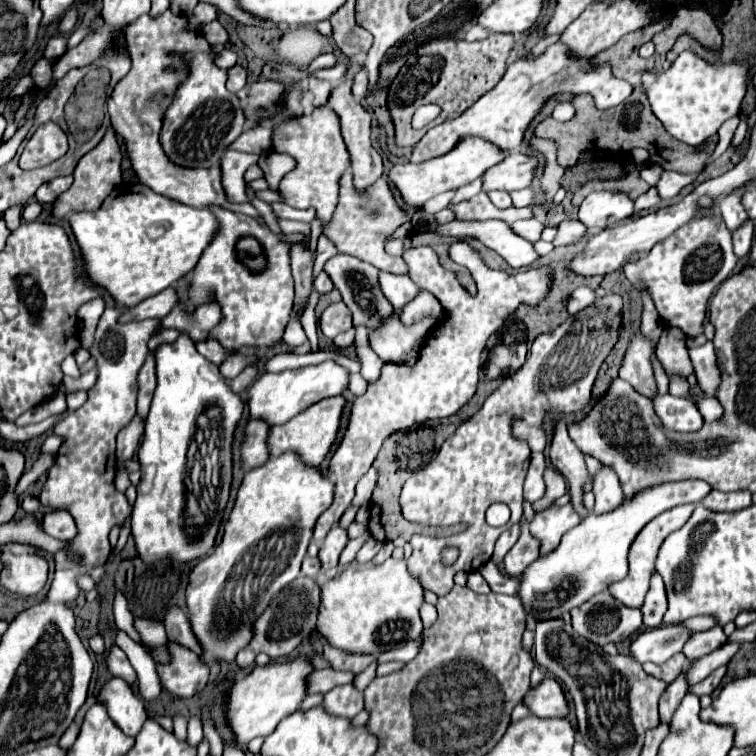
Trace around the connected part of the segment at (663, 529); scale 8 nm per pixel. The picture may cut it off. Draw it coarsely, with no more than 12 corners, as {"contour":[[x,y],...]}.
{"contour":[[694,505],[652,519],[628,551],[628,577],[608,587],[640,607],[662,541],[680,529]]}

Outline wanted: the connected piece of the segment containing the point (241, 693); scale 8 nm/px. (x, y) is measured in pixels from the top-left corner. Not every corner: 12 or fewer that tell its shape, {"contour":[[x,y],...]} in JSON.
{"contour":[[308,657],[254,667],[226,691],[236,745],[270,735],[306,695]]}

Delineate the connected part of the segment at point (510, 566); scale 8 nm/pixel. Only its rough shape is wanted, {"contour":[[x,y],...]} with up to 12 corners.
{"contour":[[520,520],[520,537],[504,557],[508,575],[518,577],[538,559],[540,541]]}

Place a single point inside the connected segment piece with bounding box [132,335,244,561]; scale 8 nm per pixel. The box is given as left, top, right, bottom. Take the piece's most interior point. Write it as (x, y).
(188, 385)

